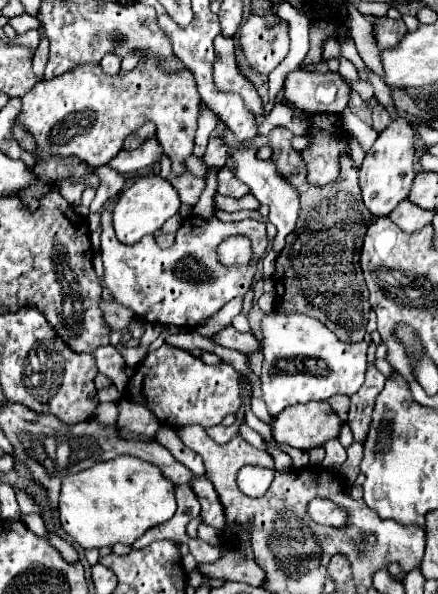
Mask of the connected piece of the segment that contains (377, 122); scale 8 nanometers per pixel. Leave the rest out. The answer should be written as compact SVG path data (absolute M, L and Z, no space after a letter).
M378 106L373 109L372 127L374 128L374 130L376 130L377 132L381 132L388 126L390 121L391 121L391 117L384 108Z

